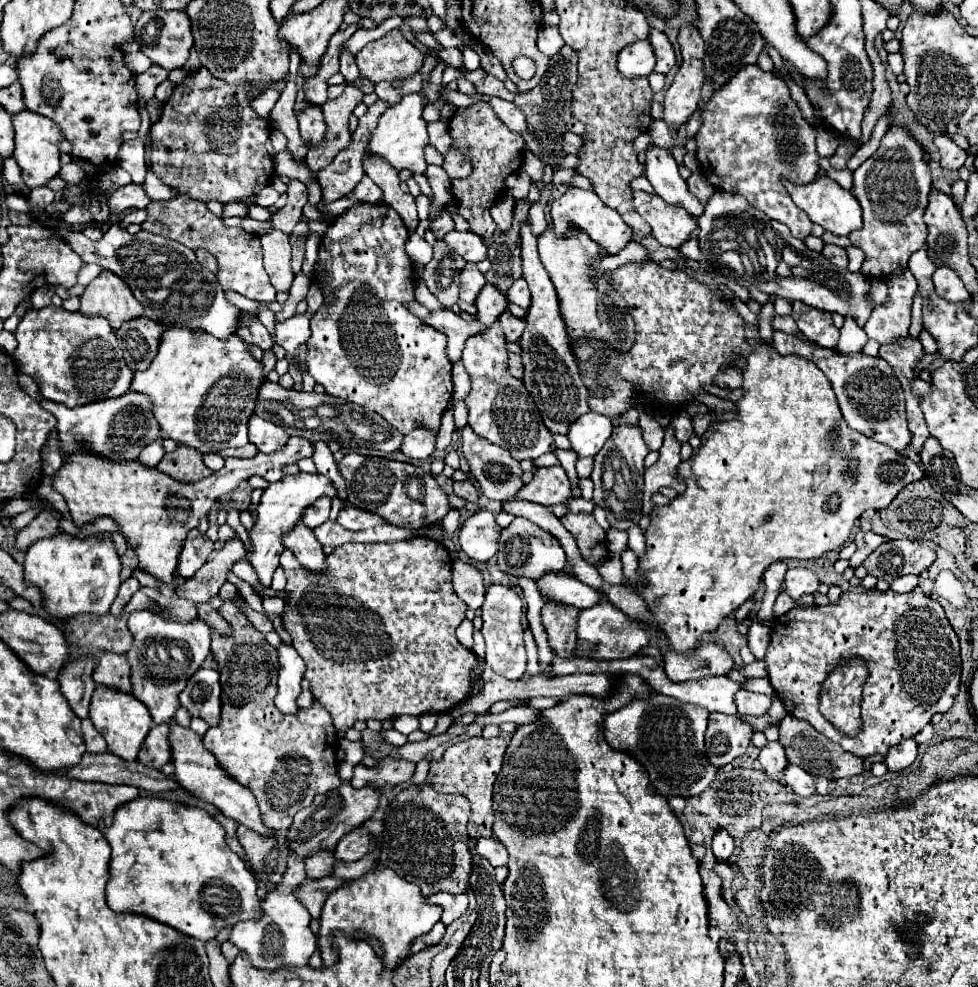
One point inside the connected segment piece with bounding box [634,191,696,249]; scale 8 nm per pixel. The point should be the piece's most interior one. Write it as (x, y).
(671, 225)

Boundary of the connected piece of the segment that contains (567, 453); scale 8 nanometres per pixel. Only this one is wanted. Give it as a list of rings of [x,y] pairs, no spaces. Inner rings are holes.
[[[556,448],[554,454],[558,458],[561,466],[566,470],[568,479],[572,483],[572,497],[582,497],[580,495],[580,487],[578,487],[578,481],[580,479],[578,479],[578,473],[575,468],[578,456],[572,449],[563,450]]]

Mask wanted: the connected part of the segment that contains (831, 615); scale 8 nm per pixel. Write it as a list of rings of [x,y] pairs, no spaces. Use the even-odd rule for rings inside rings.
[[[920,587],[910,593],[888,591],[862,591],[848,589],[840,595],[836,603],[828,603],[824,607],[794,607],[788,613],[780,615],[772,623],[770,647],[764,657],[770,683],[784,703],[786,711],[798,719],[806,719],[819,733],[824,733],[830,741],[838,743],[844,751],[854,753],[858,757],[868,755],[884,755],[888,747],[898,745],[900,741],[914,737],[926,723],[930,723],[934,713],[946,713],[960,687],[960,643],[946,619],[942,605],[928,597]],[[848,657],[862,657],[868,663],[870,677],[862,692],[861,717],[864,727],[856,737],[844,737],[838,729],[828,723],[818,711],[818,695],[822,681],[834,669],[836,661]]]

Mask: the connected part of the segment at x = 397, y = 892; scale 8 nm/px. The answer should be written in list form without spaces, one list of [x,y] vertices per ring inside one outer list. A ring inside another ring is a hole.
[[[374,863],[374,867],[360,879],[344,881],[344,885],[340,885],[328,895],[322,907],[320,931],[318,931],[322,961],[326,967],[336,963],[336,953],[332,949],[332,937],[334,937],[332,931],[340,929],[356,939],[360,937],[360,933],[376,937],[386,951],[382,957],[384,967],[394,969],[398,965],[398,959],[410,953],[410,943],[418,935],[428,933],[436,921],[440,921],[440,907],[428,905],[418,885],[404,881],[400,875],[392,873],[392,869],[380,869],[380,865]]]

